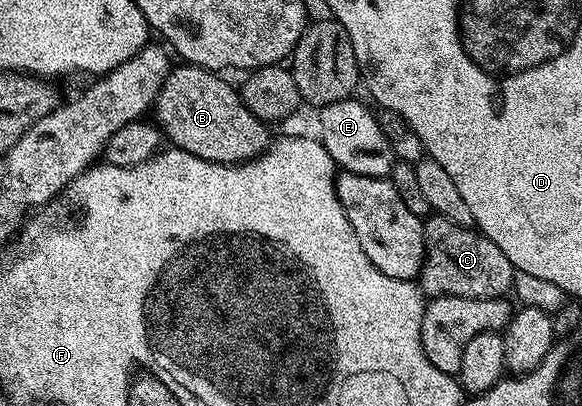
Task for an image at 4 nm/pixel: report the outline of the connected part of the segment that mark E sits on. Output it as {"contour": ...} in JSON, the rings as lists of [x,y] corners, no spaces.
{"contour":[[[353,97],[334,101],[334,105],[321,107],[320,111],[323,124],[320,142],[336,162],[337,168],[379,179],[391,176],[394,164],[392,146],[386,133],[382,133],[382,125],[375,110],[372,112],[360,97]]]}

